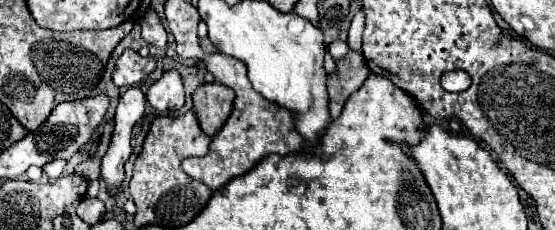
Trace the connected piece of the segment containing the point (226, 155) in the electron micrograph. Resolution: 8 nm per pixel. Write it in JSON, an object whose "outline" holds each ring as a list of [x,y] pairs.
{"outline":[[[221,53],[203,55],[201,61],[205,63],[207,71],[213,73],[217,83],[223,83],[235,91],[235,103],[229,119],[221,127],[221,131],[211,139],[209,153],[203,157],[189,157],[183,161],[183,171],[201,183],[205,183],[209,189],[217,191],[233,177],[239,177],[247,171],[251,171],[263,157],[269,153],[295,153],[303,149],[303,135],[295,129],[295,115],[291,109],[279,107],[273,101],[267,101],[263,95],[259,95],[249,79],[247,79],[247,65],[243,61],[231,59]]]}

